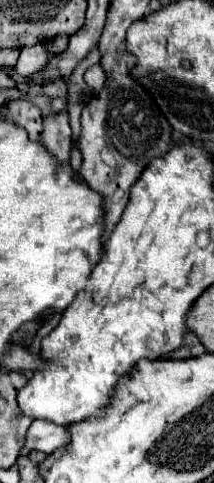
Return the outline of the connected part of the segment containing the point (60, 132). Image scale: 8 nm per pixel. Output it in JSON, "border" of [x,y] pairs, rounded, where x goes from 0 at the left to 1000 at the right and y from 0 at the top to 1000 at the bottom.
{"border":[[[285,228],[238,240],[201,240],[201,286],[192,294],[276,327],[322,331],[332,294],[332,261],[322,261],[322,228]]]}

